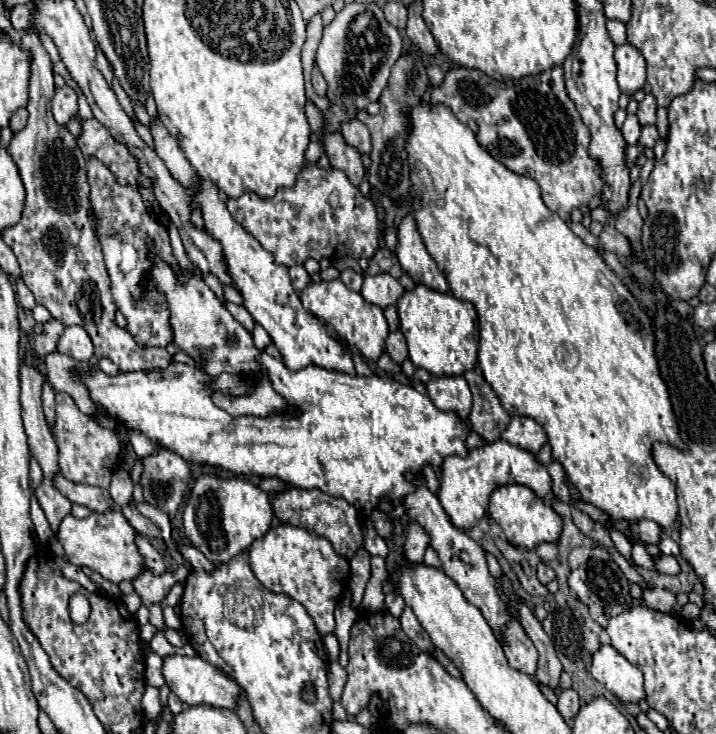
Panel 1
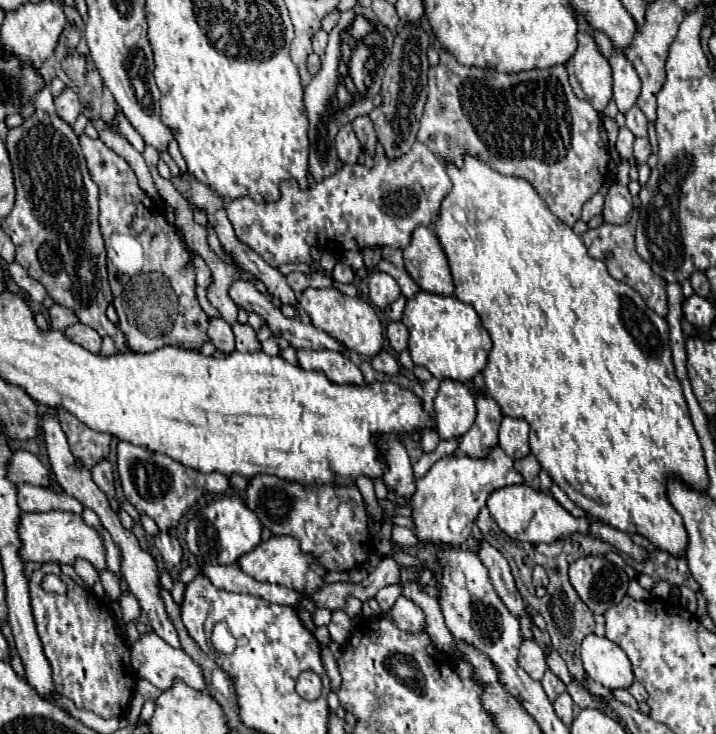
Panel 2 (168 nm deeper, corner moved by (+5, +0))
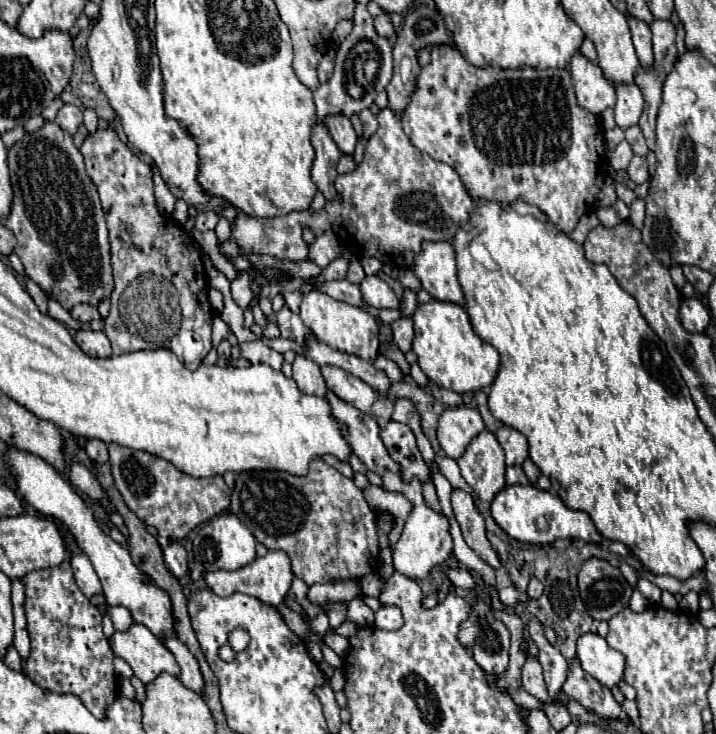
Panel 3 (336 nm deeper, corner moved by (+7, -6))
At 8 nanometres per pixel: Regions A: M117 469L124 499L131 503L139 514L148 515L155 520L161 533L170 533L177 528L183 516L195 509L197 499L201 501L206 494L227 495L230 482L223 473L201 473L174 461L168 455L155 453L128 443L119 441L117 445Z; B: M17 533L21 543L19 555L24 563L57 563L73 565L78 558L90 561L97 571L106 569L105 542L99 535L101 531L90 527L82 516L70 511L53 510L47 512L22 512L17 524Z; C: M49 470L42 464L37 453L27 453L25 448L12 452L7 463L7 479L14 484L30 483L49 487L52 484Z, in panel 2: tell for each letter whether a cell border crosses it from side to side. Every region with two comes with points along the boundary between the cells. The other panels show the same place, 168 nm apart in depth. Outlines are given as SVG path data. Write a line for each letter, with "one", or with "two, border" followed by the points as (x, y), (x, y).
A: one
B: one
C: one

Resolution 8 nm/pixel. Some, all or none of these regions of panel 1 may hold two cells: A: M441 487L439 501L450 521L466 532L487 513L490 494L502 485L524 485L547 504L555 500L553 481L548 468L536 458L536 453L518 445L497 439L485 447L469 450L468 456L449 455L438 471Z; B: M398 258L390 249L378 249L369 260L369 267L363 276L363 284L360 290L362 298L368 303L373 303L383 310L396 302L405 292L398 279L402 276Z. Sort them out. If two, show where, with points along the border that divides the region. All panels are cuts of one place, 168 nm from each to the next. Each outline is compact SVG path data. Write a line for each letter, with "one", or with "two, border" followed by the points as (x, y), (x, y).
A: one
B: two, border (366, 273), (388, 272), (397, 280)

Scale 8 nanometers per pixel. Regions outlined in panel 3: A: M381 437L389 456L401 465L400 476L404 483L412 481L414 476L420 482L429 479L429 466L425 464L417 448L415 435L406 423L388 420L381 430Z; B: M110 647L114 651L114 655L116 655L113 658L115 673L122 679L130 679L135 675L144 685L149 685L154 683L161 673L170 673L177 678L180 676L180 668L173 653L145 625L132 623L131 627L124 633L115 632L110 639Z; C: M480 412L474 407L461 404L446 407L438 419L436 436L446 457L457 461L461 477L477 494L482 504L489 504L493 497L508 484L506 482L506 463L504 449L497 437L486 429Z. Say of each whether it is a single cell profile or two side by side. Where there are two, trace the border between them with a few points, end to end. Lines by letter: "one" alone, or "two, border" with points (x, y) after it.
A: one
B: two, border (116, 655), (121, 657), (130, 666), (134, 674)
C: two, border (485, 429), (468, 444), (455, 459)

